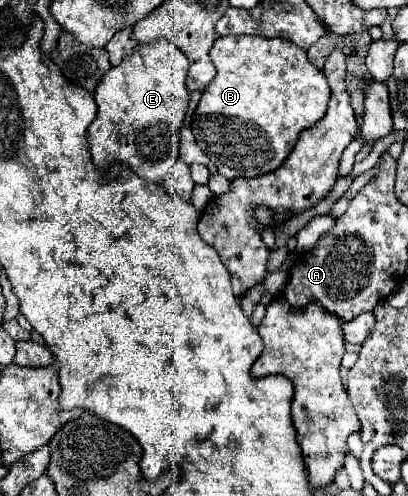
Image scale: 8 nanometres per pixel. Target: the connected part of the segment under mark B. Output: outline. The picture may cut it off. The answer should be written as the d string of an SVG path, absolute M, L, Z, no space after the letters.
M219 36L211 48L211 60L217 68L217 76L209 88L205 88L195 110L197 118L191 124L197 144L227 180L239 176L253 178L277 170L293 150L299 132L313 126L327 112L329 86L323 72L313 68L305 50L281 38Z

